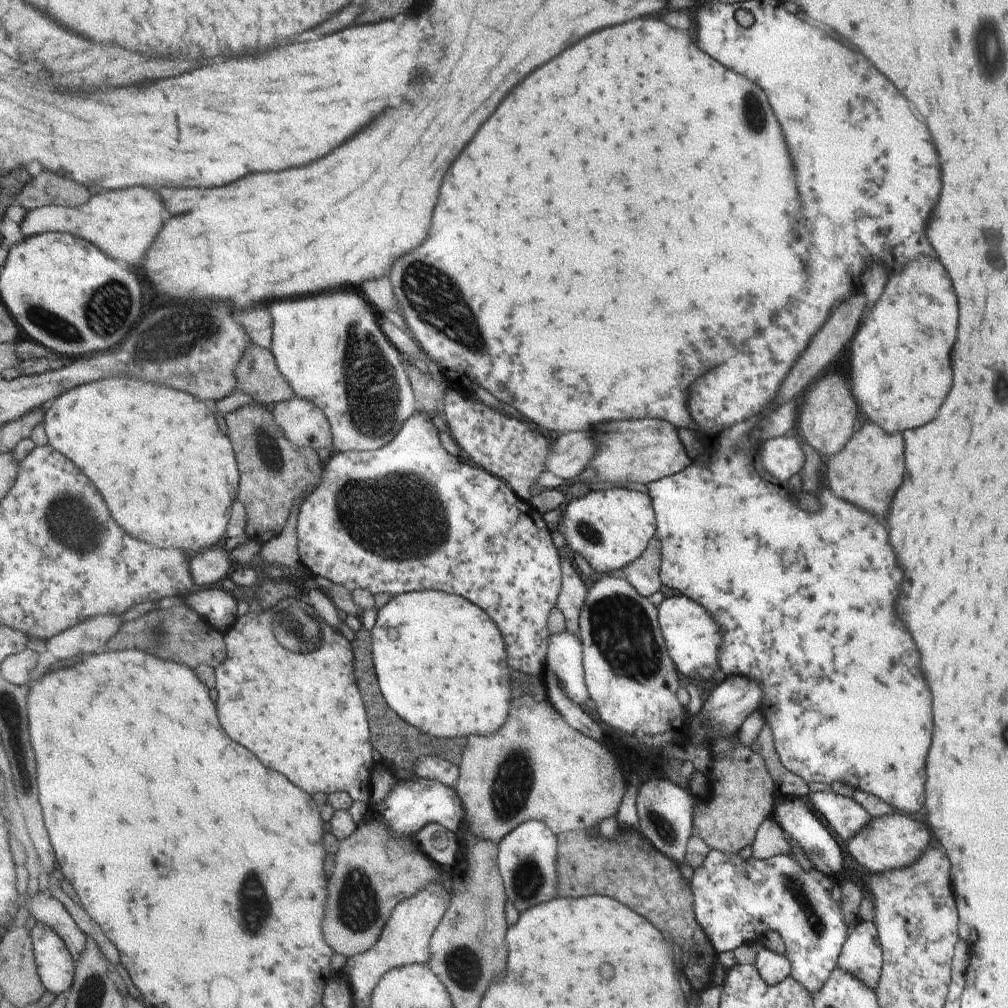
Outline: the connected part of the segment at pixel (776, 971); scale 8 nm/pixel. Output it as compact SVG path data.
M757 946L754 965L760 979L767 986L776 985L790 976L790 964L785 956L774 953L763 946Z

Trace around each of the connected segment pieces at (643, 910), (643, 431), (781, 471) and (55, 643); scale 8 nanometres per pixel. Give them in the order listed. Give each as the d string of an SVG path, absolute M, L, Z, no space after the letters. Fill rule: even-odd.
M597 829L569 831L559 835L558 840L559 896L607 895L644 916L663 934L669 931L674 946L681 953L687 983L697 993L705 990L712 964L717 962L717 953L697 920L691 883L681 876L680 866L639 831L619 830L613 839L603 837Z
M647 419L633 420L633 422L629 420L611 426L603 424L601 428L597 428L597 440L599 440L599 454L590 462L590 467L595 469L596 480L601 482L639 482L639 484L650 485L684 471L693 462L684 441L681 440L678 426L666 420Z
M795 436L775 437L760 444L760 463L767 474L771 474L781 486L788 478L801 472L805 466L804 456Z
M97 615L49 639L46 642L47 649L58 660L77 658L81 654L98 655L108 651L108 642L120 631L122 626L119 615Z

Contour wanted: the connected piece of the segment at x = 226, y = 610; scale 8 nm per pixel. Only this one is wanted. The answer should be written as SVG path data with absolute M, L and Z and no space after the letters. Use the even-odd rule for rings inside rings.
M205 587L204 590L191 593L184 602L224 634L236 623L237 602L220 587Z

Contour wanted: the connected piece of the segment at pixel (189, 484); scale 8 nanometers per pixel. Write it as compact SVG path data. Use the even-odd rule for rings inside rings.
M111 377L74 388L53 400L46 408L43 423L49 444L55 450L68 457L69 460L72 460L93 480L93 484L97 484L97 490L105 496L105 502L109 510L113 512L113 518L133 538L143 540L143 542L155 545L160 549L175 547L191 554L223 543L227 536L229 518L232 515L233 506L240 494L240 468L238 467L232 440L221 432L215 414L209 410L209 406L203 400L165 385L156 385L131 377Z

